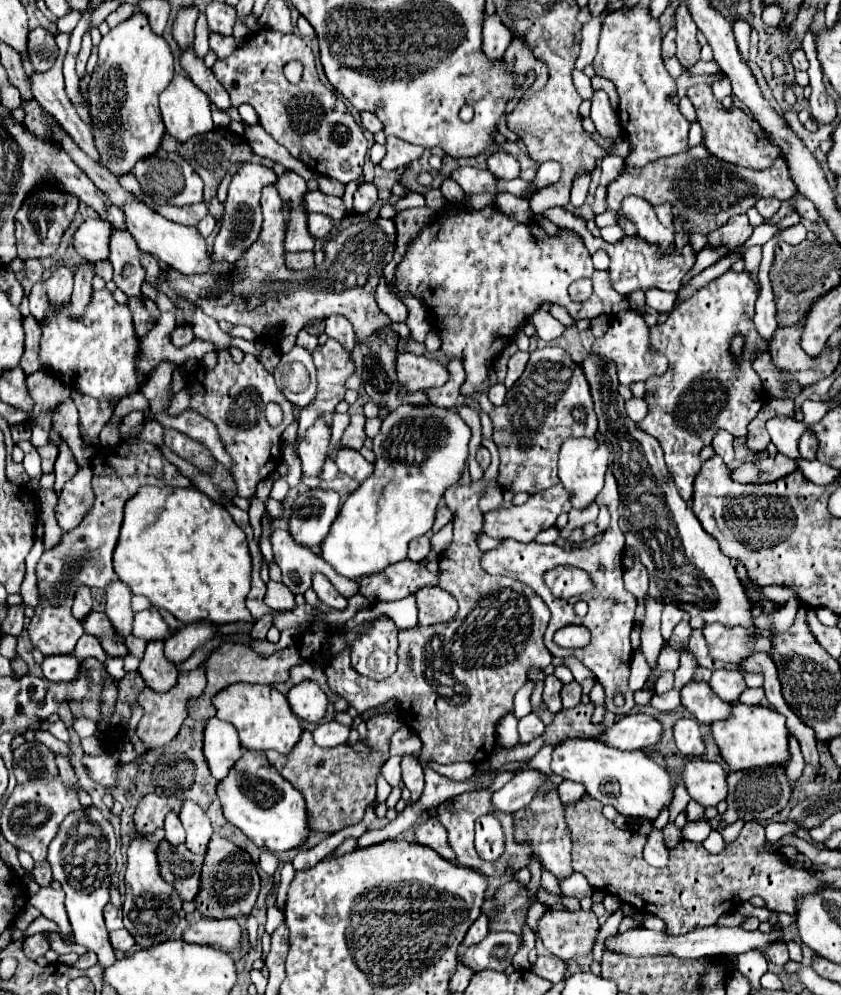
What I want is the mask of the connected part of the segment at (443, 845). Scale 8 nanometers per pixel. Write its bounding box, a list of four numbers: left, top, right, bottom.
[414,818,456,862]

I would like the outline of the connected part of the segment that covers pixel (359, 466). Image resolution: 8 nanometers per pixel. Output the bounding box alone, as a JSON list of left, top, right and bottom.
[336,448,374,484]

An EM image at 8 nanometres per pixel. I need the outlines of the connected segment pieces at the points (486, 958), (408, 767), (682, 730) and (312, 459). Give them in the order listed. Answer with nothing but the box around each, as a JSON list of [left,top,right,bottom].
[[466,932,520,972],[402,756,424,802],[674,718,706,756],[298,418,330,476]]

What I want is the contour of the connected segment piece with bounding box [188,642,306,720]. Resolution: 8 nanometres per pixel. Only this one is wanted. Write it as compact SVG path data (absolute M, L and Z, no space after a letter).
M222 642L222 646L216 652L212 652L212 656L204 662L208 684L206 684L204 694L188 704L188 716L194 718L194 720L208 720L208 718L212 718L216 714L216 708L212 706L212 696L218 694L220 690L224 690L226 686L236 684L236 682L250 682L250 684L288 682L290 670L294 666L298 666L298 664L304 664L304 662L306 660L300 656L298 646L282 648L282 650L274 652L272 656L260 656L252 646L236 644L236 642Z

